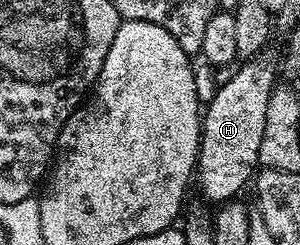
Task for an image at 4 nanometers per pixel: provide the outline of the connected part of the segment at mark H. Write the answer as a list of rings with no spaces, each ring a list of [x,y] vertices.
[[[268,48],[255,57],[246,59],[243,67],[216,92],[211,103],[206,103],[201,118],[197,182],[203,185],[208,203],[222,204],[248,189],[260,169],[259,153],[265,136],[266,109],[271,91],[276,87],[275,65],[279,58]]]

